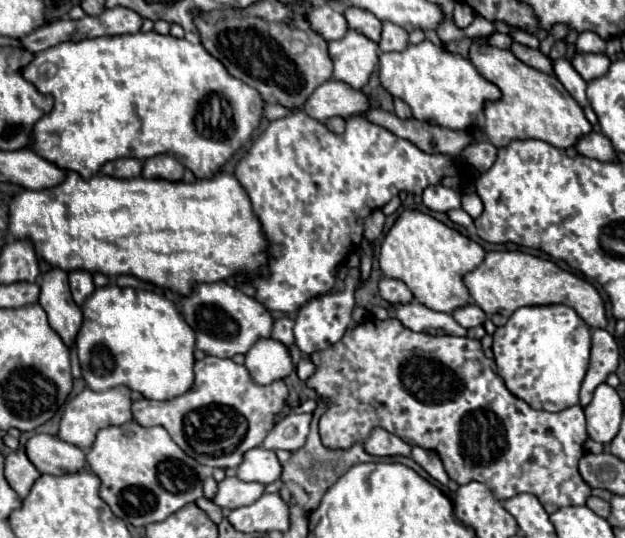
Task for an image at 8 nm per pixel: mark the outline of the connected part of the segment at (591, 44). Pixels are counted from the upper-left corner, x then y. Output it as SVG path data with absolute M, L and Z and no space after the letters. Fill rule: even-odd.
M583 32L583 34L579 34L579 38L575 42L575 50L579 54L589 54L589 52L601 54L601 52L605 52L605 42L593 32Z

